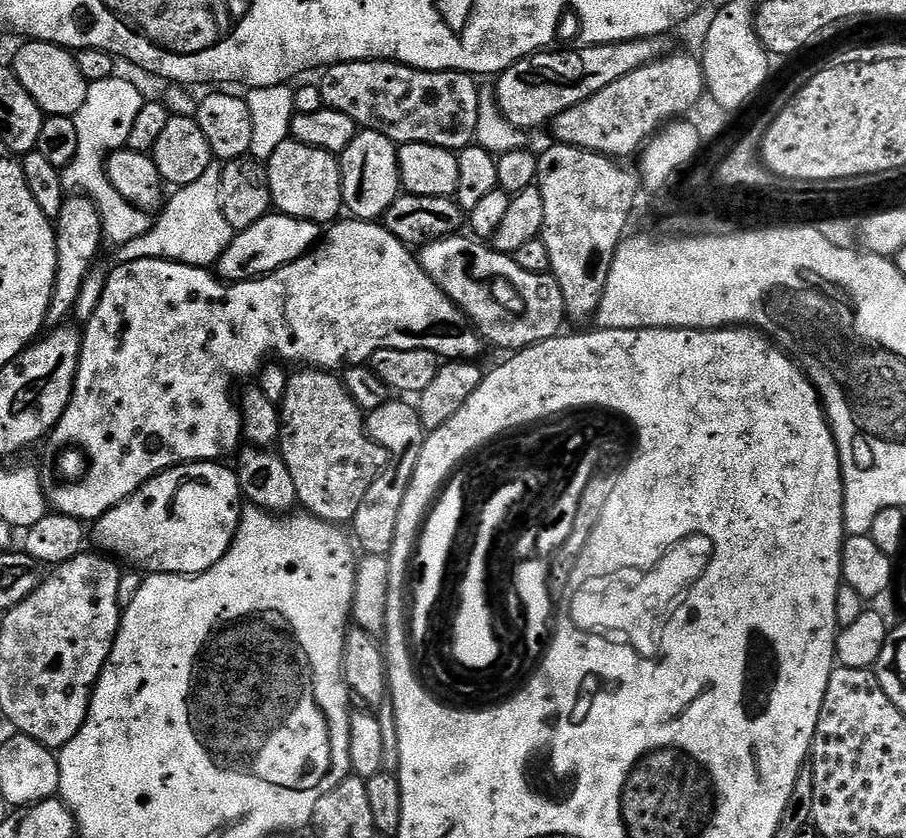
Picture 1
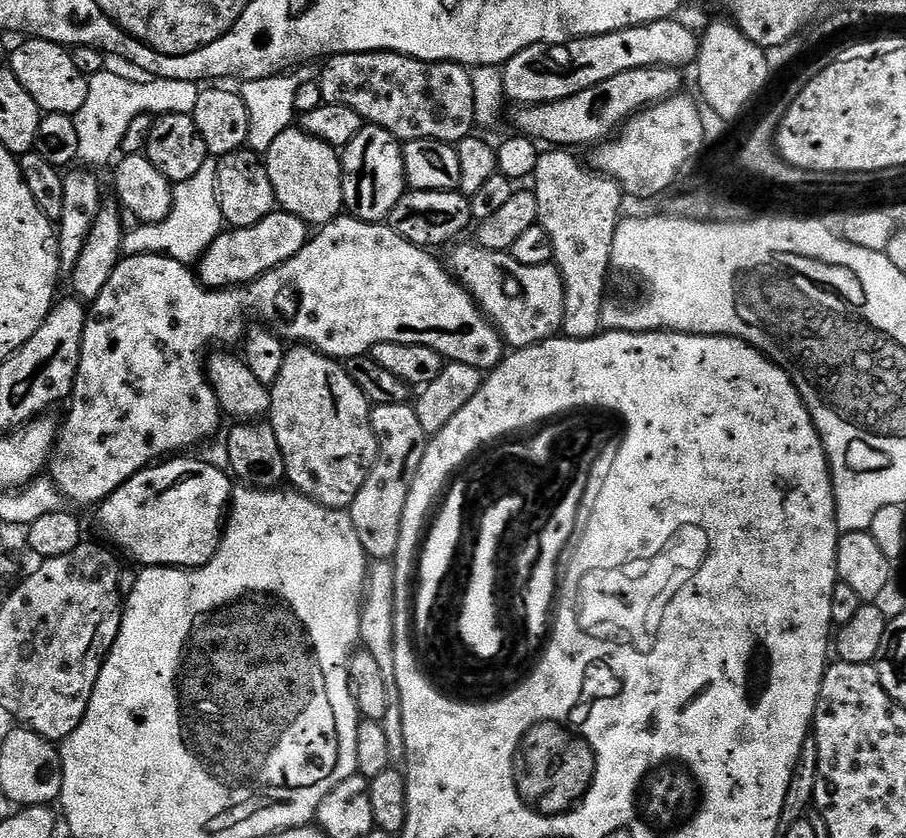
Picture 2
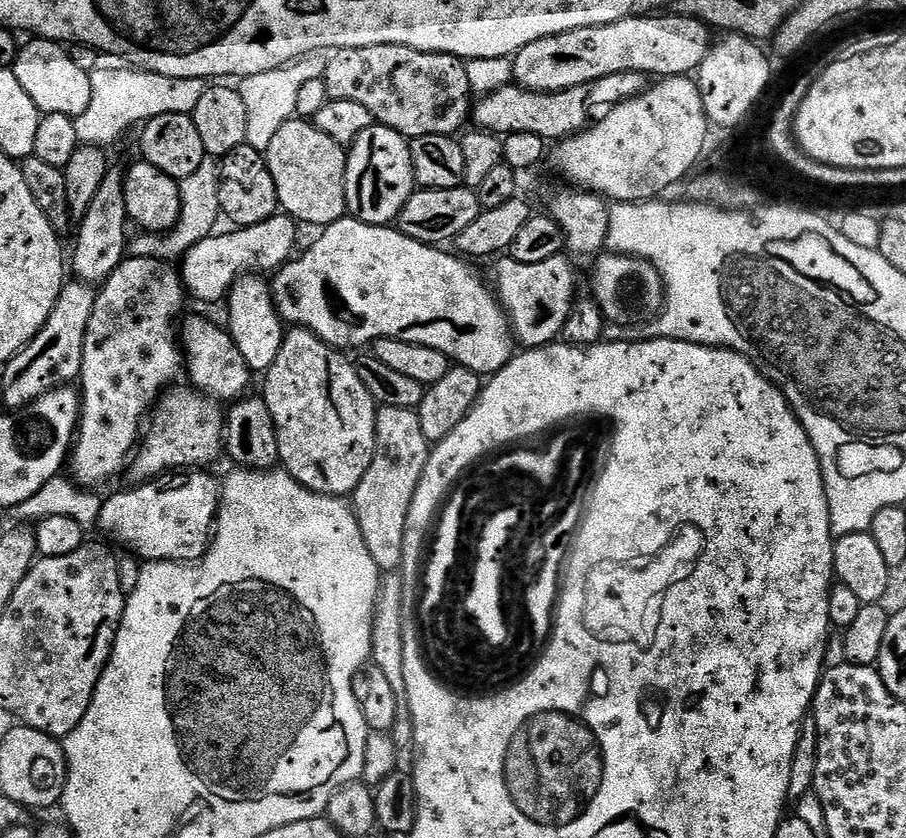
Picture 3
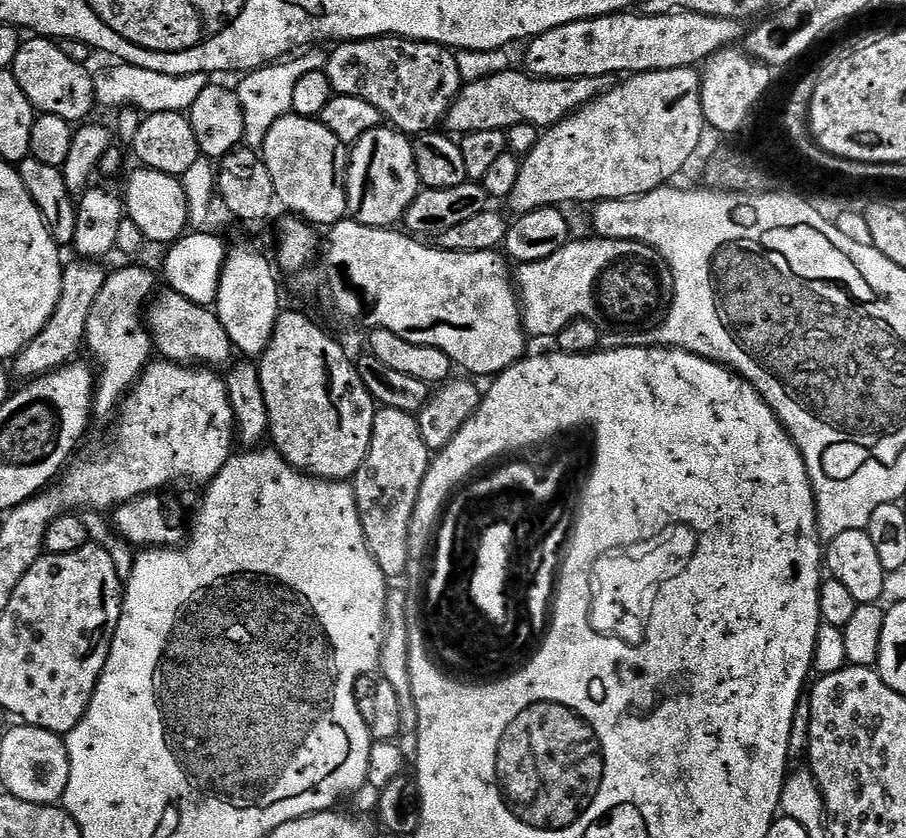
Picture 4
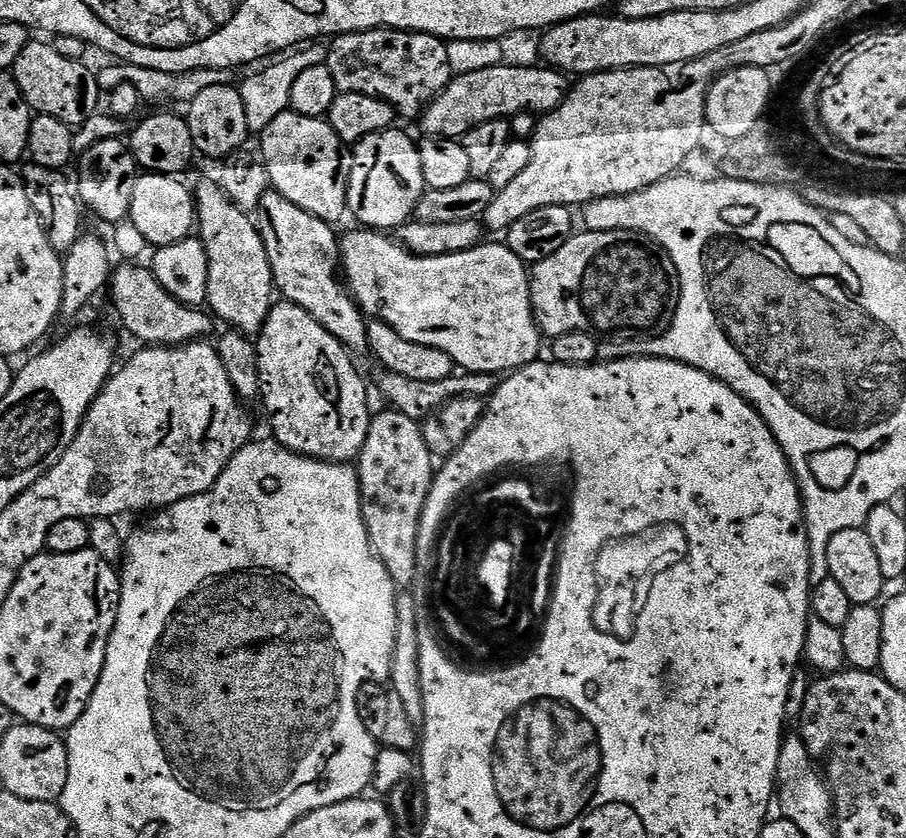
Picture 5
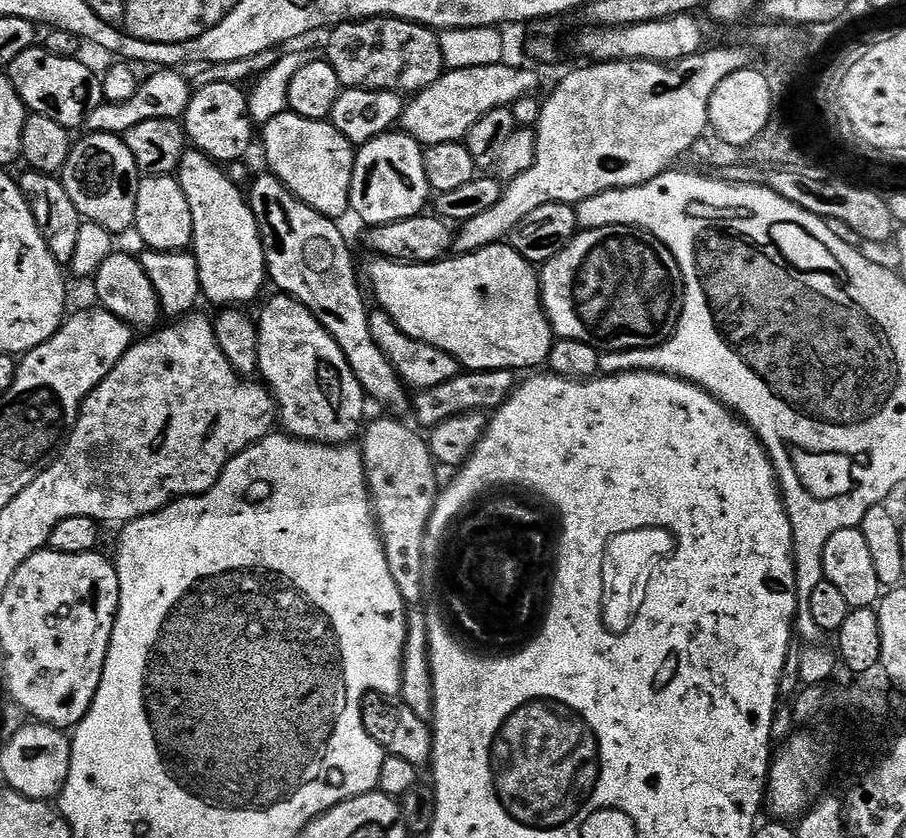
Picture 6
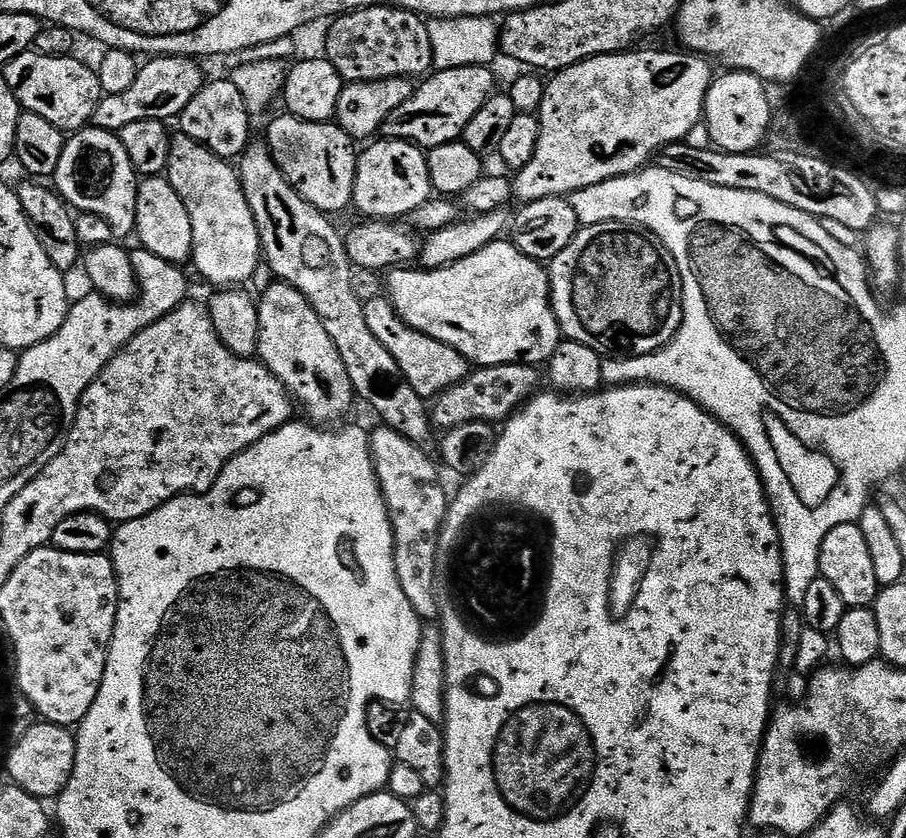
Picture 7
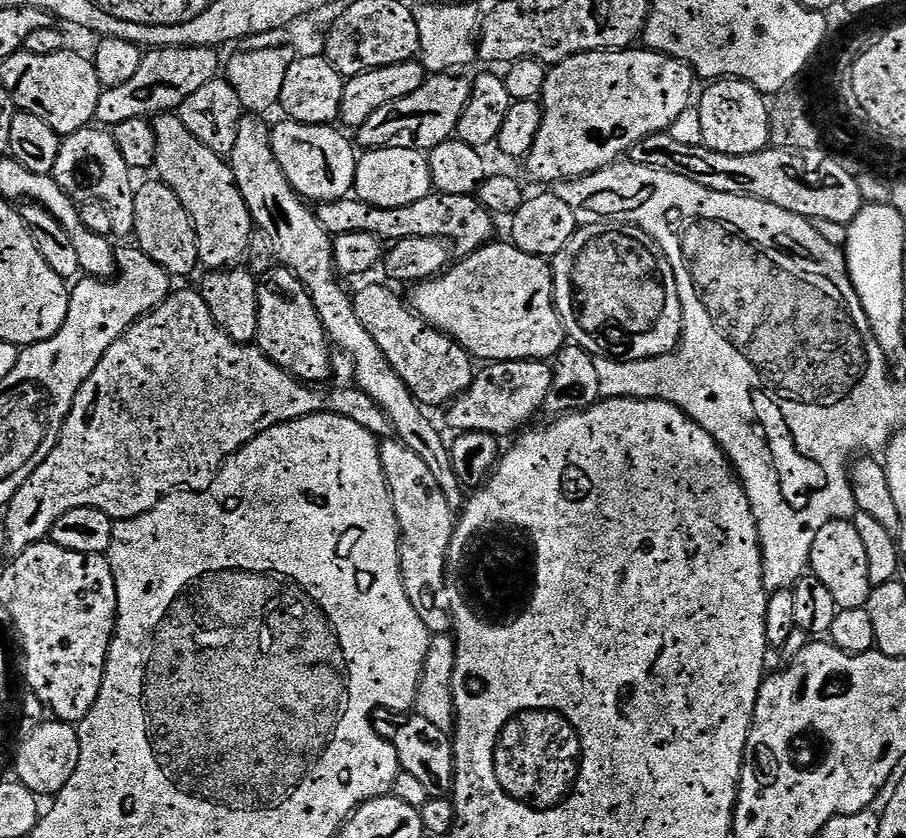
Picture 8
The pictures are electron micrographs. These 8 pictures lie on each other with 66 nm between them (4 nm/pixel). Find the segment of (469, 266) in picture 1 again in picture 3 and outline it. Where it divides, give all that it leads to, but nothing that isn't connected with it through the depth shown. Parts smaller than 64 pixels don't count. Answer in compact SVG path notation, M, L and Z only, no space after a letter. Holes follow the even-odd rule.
M561 254L546 258L546 262L533 264L511 258L500 258L493 263L497 264L492 268L491 287L496 299L504 307L504 313L508 315L508 323L512 326L515 339L519 343L521 340L525 349L551 344L563 333L566 318L578 296L576 272L572 269L571 262L573 263L567 255Z

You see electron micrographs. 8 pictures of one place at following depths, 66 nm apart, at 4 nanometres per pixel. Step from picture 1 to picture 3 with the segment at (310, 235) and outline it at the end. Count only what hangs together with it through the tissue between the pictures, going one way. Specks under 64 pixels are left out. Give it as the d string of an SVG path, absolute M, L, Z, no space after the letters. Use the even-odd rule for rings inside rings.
M275 214L249 228L237 227L230 232L221 231L202 238L198 246L190 246L182 261L182 279L187 295L191 299L193 296L196 300L205 300L208 304L216 304L219 300L221 303L241 276L248 273L268 274L283 268L297 251L296 228L297 221L291 216Z

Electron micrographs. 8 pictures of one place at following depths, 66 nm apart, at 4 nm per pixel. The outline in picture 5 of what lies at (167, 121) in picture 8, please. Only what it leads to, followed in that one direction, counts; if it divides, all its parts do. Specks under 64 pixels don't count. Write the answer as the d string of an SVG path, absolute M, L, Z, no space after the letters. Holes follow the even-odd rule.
M216 182L195 185L198 238L208 249L207 307L217 321L225 320L229 329L259 335L276 296L273 268L266 254L257 221L239 208Z

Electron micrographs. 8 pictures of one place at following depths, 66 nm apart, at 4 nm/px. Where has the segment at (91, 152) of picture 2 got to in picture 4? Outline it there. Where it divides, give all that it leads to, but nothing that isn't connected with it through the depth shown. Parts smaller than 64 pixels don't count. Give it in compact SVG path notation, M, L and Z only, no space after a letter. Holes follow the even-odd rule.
M124 63L114 69L103 70L95 76L92 85L96 91L96 103L101 109L104 107L119 110L132 105L139 108L141 113L151 114L153 112L187 113L202 94L202 90L206 90L208 83L209 73L206 72L175 76L158 74L154 70L142 70L142 66Z

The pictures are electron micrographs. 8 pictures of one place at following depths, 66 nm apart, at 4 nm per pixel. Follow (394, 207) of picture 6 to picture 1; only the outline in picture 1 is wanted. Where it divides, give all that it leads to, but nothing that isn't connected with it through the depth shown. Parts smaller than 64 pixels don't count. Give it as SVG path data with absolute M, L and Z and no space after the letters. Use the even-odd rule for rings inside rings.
M360 130L350 142L350 146L346 146L346 150L339 153L344 208L352 211L349 213L355 219L379 221L387 208L401 194L400 171L396 161L397 151L397 145L382 134Z

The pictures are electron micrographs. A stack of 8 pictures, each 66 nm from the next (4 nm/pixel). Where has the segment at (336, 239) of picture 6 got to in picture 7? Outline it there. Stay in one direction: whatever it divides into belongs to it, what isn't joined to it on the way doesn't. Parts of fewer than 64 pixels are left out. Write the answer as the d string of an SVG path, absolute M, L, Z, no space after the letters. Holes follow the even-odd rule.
M249 143L244 155L239 157L238 171L246 202L250 202L250 210L257 223L262 256L272 267L276 275L273 277L294 286L308 299L310 306L314 306L322 318L322 326L326 326L326 334L330 334L334 346L338 346L338 354L342 354L353 393L359 399L361 396L380 415L379 423L410 438L418 450L435 453L438 436L432 427L425 397L420 396L410 382L406 382L390 350L386 350L386 346L370 334L370 326L366 326L364 300L352 285L354 269L346 254L342 232L328 221L331 219L325 213L319 212L314 205L306 202L306 198L302 198L302 194L298 194L298 190L294 190L276 165L267 143L256 143Z

